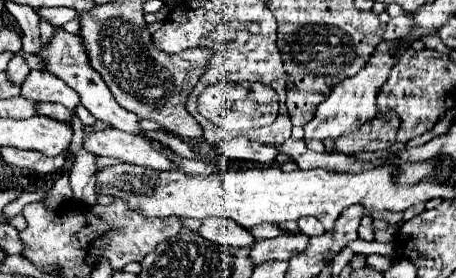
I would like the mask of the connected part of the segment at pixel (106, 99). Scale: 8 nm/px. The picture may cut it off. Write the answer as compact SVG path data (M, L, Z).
M56 29L52 41L42 47L42 51L40 51L38 57L46 61L46 65L48 65L46 71L50 71L50 73L54 73L56 77L60 77L68 87L72 87L72 89L80 95L80 101L84 103L84 107L86 107L96 119L106 121L106 123L110 123L112 127L116 127L116 129L120 129L120 131L126 131L126 133L132 133L132 135L140 135L140 133L142 133L142 129L140 129L140 125L138 125L138 123L140 123L138 115L126 111L124 107L120 107L120 105L114 101L114 97L112 97L108 85L102 81L100 73L96 73L96 71L90 67L88 55L86 55L84 45L82 45L82 41L80 41L78 35L70 35L70 33L66 33L64 29Z

